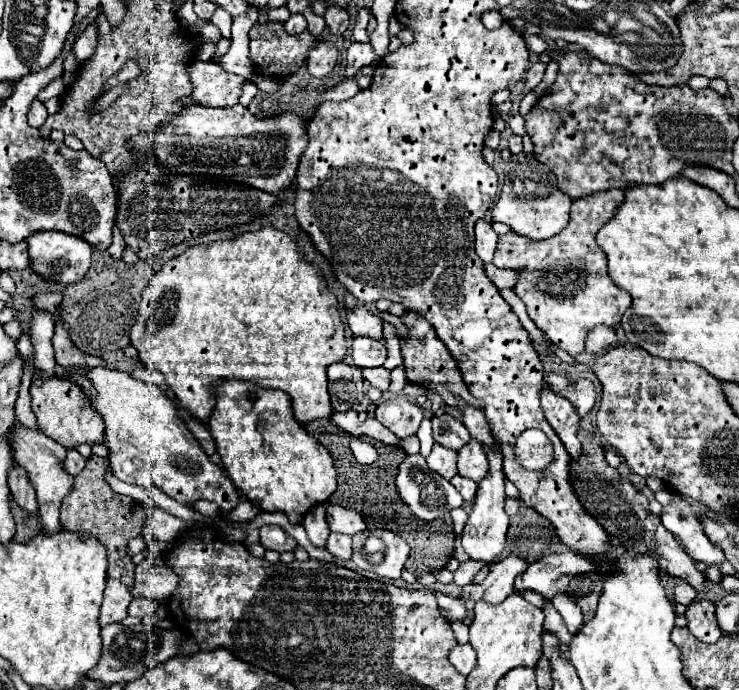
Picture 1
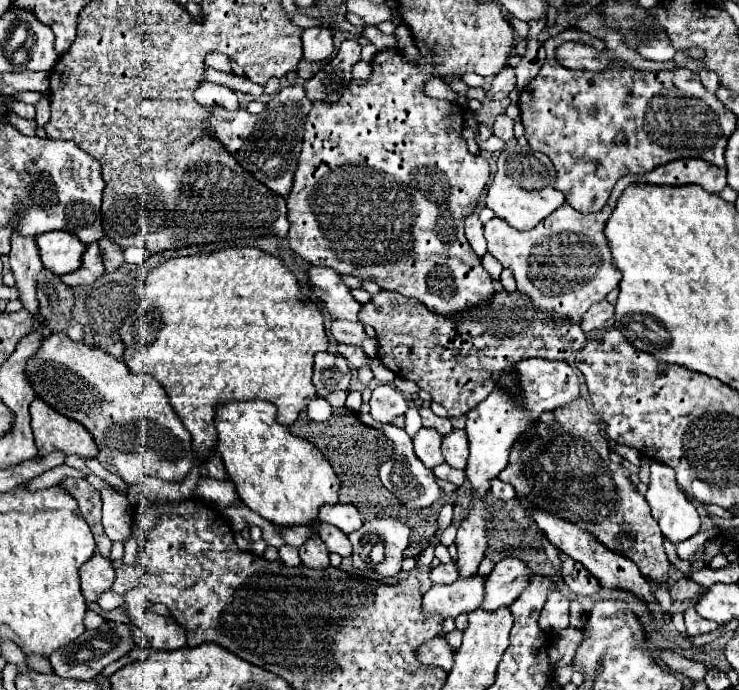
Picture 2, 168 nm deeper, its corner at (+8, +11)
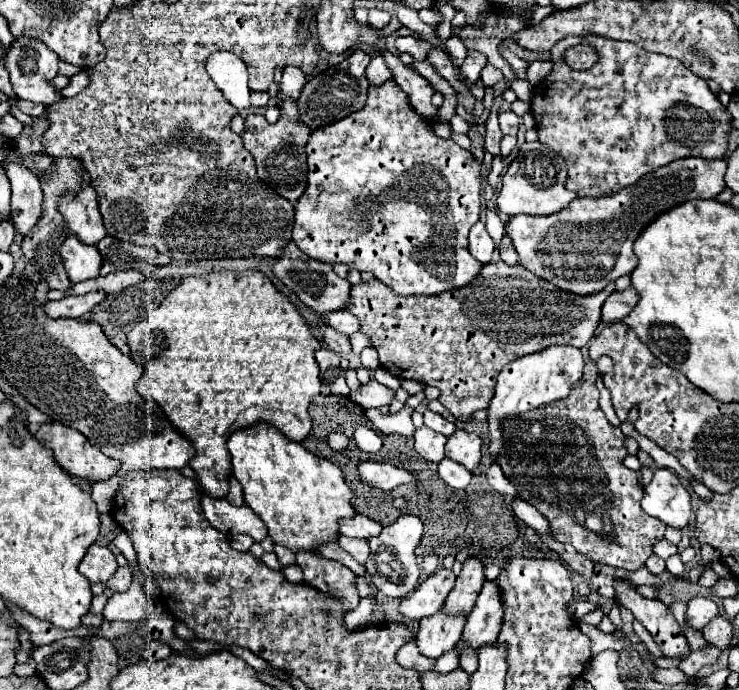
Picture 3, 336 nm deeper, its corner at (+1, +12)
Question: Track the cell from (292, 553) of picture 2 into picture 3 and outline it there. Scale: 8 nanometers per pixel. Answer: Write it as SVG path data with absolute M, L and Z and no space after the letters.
M288 564L288 566L282 568L282 572L284 572L284 576L286 576L288 582L294 582L294 584L302 584L304 582L302 580L302 570L300 570L298 564Z

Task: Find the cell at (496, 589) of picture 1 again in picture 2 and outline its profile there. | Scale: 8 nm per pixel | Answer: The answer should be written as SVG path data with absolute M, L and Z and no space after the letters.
M473 577L471 581L455 581L451 585L435 585L423 595L423 615L441 615L443 619L447 617L457 617L461 613L471 613L479 609L479 601L483 601L483 581L485 577Z

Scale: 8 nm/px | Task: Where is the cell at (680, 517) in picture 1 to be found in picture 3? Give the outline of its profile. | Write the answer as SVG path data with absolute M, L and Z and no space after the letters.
M656 468L652 482L644 488L642 508L666 526L682 530L692 516L692 498L674 470Z

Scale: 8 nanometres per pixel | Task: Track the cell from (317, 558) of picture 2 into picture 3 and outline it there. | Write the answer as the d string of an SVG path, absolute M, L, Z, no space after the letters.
M298 552L296 560L304 572L304 582L330 594L342 598L344 610L356 608L360 596L354 586L354 574L344 564L336 560L326 560L318 552Z

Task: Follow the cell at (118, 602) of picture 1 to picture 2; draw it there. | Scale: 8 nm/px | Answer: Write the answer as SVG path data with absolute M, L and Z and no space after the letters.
M95 553L87 563L79 567L79 579L81 579L81 591L85 599L97 601L101 593L111 589L115 581L115 571L107 557Z

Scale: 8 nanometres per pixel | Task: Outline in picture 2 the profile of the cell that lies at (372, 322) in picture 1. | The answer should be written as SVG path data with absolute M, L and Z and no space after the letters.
M309 267L309 285L315 293L317 301L325 305L325 309L331 313L333 319L347 319L347 321L359 321L359 309L361 303L357 303L351 297L351 291L345 287L341 277L327 267Z

